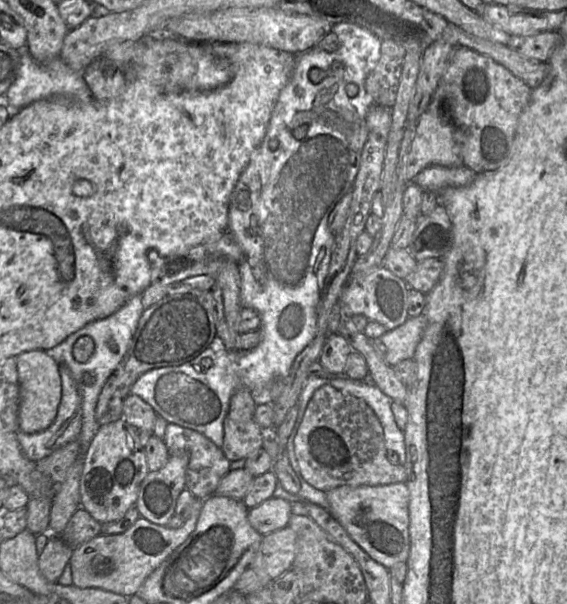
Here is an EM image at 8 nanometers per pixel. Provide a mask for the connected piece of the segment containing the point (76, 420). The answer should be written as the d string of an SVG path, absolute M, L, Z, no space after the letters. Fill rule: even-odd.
M59 364L59 372L61 399L53 423L47 429L32 434L16 430L22 452L32 461L47 457L67 443L78 440L82 428L81 396L70 370Z

